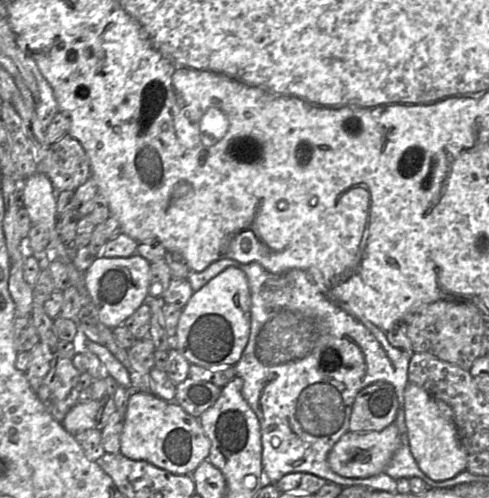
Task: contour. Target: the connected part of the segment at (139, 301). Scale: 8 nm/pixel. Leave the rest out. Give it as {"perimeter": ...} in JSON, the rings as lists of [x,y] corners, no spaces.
{"perimeter":[[[136,253],[130,257],[98,257],[84,272],[84,284],[95,306],[95,314],[110,329],[123,325],[128,317],[147,302],[149,282],[150,263]]]}

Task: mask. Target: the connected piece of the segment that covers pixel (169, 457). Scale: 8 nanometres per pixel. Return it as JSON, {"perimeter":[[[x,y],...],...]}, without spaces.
{"perimeter":[[[131,391],[120,436],[120,453],[136,461],[146,461],[172,474],[191,475],[198,465],[207,460],[210,440],[205,434],[199,418],[186,413],[176,402],[165,401],[153,393]]]}

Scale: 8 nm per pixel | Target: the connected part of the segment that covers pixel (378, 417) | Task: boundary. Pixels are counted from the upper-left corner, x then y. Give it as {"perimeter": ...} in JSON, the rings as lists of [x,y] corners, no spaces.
{"perimeter":[[[384,381],[361,389],[355,397],[349,421],[351,432],[381,431],[392,424],[398,412],[398,397],[392,384]]]}

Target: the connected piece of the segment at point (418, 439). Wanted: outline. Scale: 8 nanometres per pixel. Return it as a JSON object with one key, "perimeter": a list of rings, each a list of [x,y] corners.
{"perimeter":[[[414,383],[405,387],[402,401],[406,435],[411,454],[421,471],[434,481],[444,481],[467,468],[467,455],[462,446],[451,408]]]}

